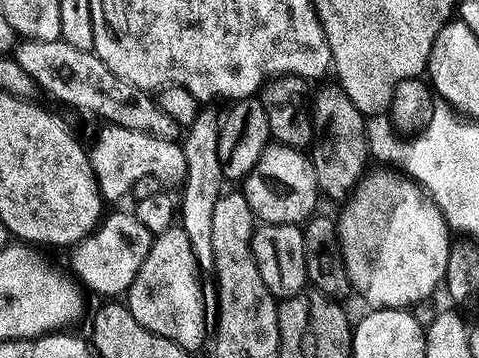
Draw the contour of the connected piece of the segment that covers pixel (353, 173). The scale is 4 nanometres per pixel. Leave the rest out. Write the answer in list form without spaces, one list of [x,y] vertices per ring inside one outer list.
[[[337,83],[323,85],[313,93],[309,108],[313,134],[309,156],[319,184],[319,192],[324,198],[332,197],[336,203],[339,203],[355,188],[368,168],[367,123],[366,120],[361,119],[359,109],[353,107],[353,103]]]

